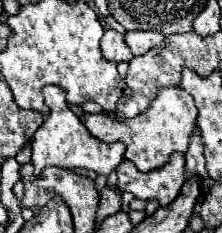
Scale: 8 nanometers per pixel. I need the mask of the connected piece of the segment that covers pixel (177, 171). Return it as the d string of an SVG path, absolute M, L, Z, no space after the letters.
M181 153L171 155L171 161L155 171L143 173L127 159L117 167L117 187L133 193L137 199L157 199L163 207L169 205L185 183L185 157Z

